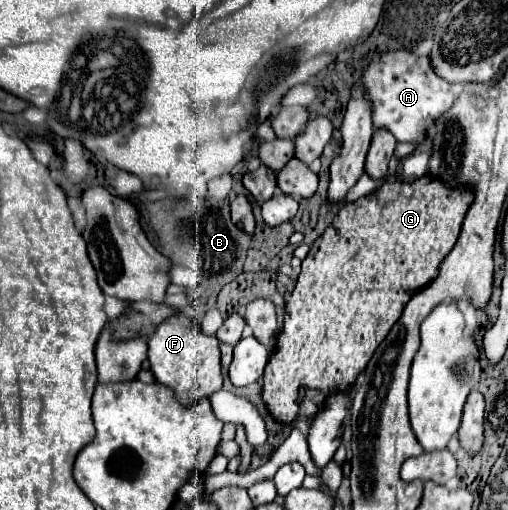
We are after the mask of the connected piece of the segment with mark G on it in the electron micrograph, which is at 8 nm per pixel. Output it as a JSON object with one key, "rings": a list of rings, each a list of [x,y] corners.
{"rings":[[[428,175],[412,183],[384,183],[372,195],[346,203],[328,229],[314,241],[308,257],[302,261],[296,287],[284,299],[284,323],[276,335],[276,347],[272,349],[270,361],[264,369],[262,401],[272,419],[284,425],[298,421],[300,415],[312,419],[318,413],[312,419],[308,435],[310,455],[318,469],[324,469],[332,461],[334,451],[340,445],[340,425],[348,403],[346,391],[352,389],[356,377],[366,369],[376,347],[400,319],[402,309],[412,295],[438,277],[438,265],[452,251],[470,203],[470,191],[450,189]]]}

